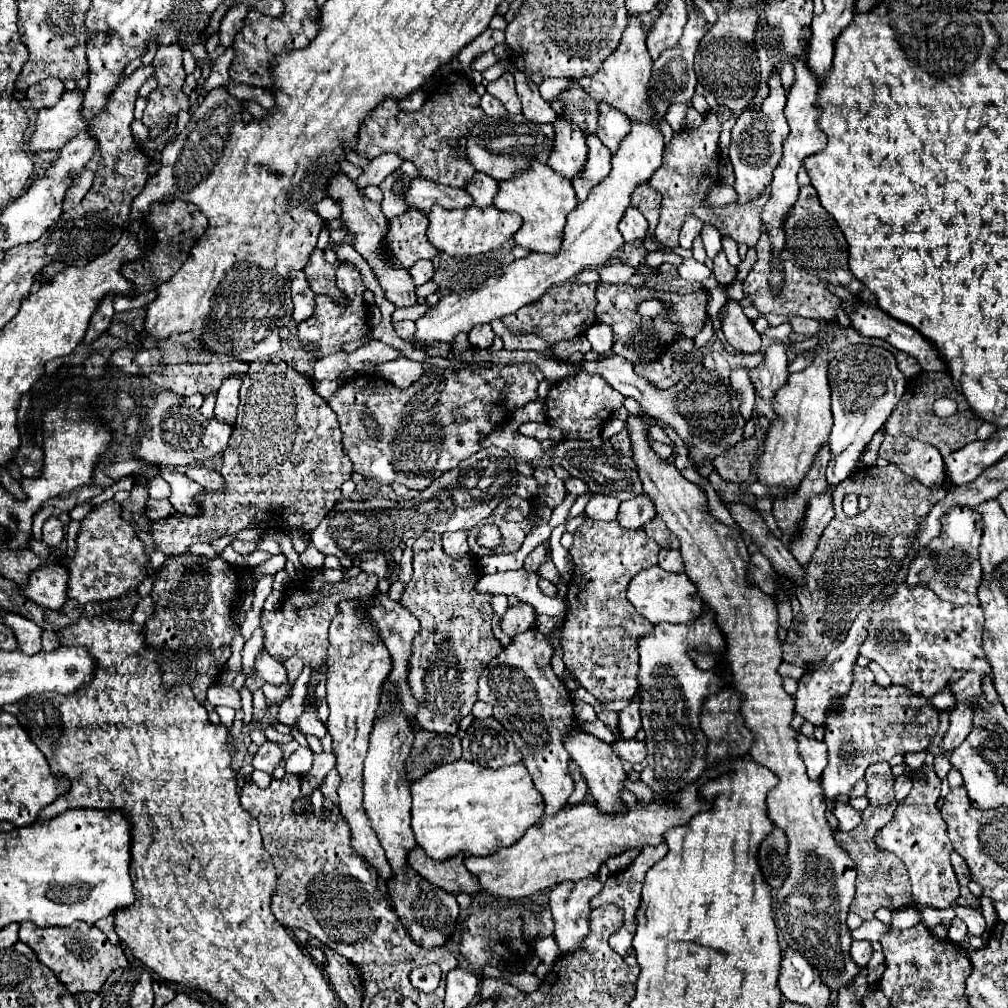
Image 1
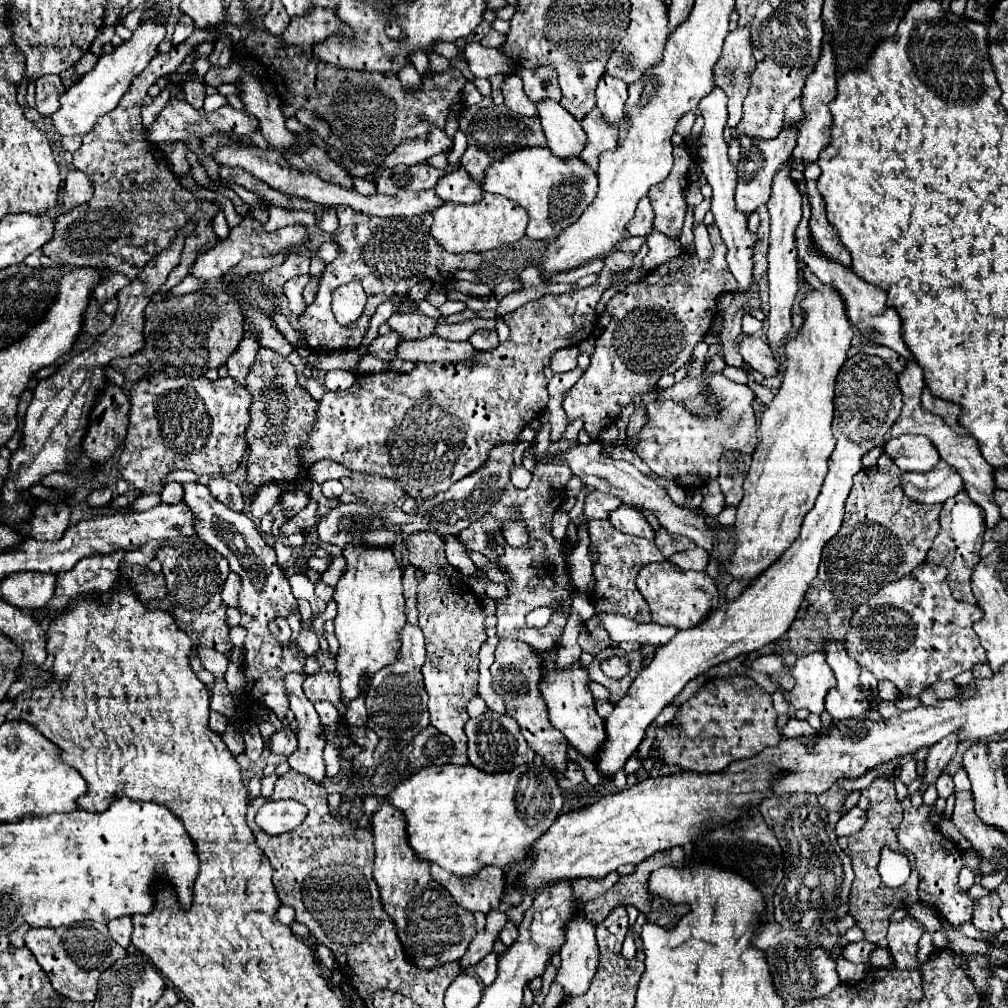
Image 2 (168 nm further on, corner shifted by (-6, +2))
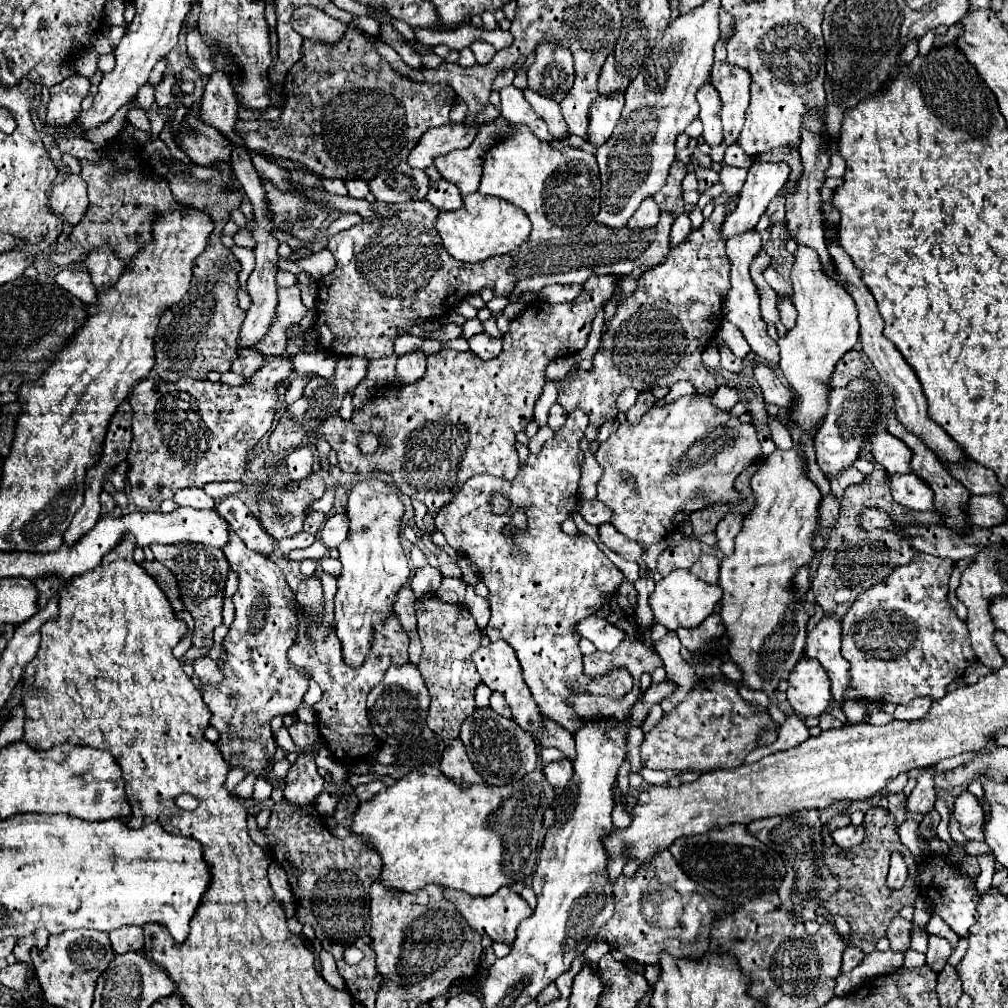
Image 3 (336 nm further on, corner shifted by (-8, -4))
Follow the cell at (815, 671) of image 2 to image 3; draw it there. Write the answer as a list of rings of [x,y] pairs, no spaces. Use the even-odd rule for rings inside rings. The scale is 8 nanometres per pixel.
[[[802,658],[788,682],[788,702],[800,718],[820,716],[832,700],[830,678],[814,658]]]

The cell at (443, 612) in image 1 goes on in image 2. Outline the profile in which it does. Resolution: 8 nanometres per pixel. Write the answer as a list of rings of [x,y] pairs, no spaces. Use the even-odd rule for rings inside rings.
[[[418,532],[418,534],[412,534],[408,540],[406,540],[406,550],[408,550],[408,560],[410,560],[410,564],[414,564],[414,566],[418,566],[420,570],[422,570],[422,580],[420,580],[420,584],[418,584],[418,612],[420,612],[420,628],[422,628],[422,632],[424,632],[424,636],[426,636],[426,664],[422,666],[422,676],[424,676],[424,686],[426,686],[426,692],[428,692],[428,712],[430,712],[430,724],[434,726],[434,728],[438,728],[442,734],[446,734],[448,738],[452,738],[452,742],[454,742],[454,748],[456,748],[456,756],[454,756],[454,760],[450,760],[450,762],[454,762],[454,764],[464,764],[464,762],[468,762],[468,758],[466,758],[466,734],[464,734],[464,724],[468,722],[468,714],[466,714],[466,704],[478,694],[478,676],[480,676],[480,672],[478,672],[478,664],[480,664],[480,660],[478,660],[478,652],[480,652],[480,648],[482,648],[482,644],[486,642],[486,624],[484,624],[484,620],[486,620],[486,614],[484,614],[484,610],[482,610],[482,604],[480,604],[480,598],[470,590],[470,586],[468,586],[468,582],[464,580],[464,576],[452,566],[452,564],[448,564],[448,560],[446,560],[446,556],[444,556],[444,540],[442,540],[442,536],[436,536],[436,532]]]

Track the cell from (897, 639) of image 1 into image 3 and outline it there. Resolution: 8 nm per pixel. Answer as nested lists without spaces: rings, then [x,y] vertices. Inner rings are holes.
[[[916,554],[912,562],[898,566],[890,576],[874,584],[870,590],[858,594],[842,618],[842,654],[850,662],[850,684],[844,700],[864,702],[892,702],[908,704],[914,698],[928,696],[938,700],[946,694],[946,688],[956,678],[962,678],[964,670],[976,662],[974,650],[970,650],[970,634],[966,634],[966,622],[958,620],[952,606],[946,600],[948,580],[954,562],[950,558],[934,558],[930,554]]]

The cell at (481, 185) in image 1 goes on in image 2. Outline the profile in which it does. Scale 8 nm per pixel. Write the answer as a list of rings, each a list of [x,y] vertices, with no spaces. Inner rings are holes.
[[[464,168],[454,170],[444,174],[438,184],[436,184],[436,194],[446,200],[446,202],[456,202],[456,204],[476,204],[484,196],[482,184],[474,182]]]

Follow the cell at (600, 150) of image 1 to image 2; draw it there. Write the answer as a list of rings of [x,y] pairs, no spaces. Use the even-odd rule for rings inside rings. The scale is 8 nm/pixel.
[[[598,108],[588,112],[588,116],[580,124],[584,124],[584,132],[588,136],[588,142],[580,154],[580,160],[592,170],[598,170],[600,154],[606,150],[614,150],[618,144],[618,128],[610,128],[610,124],[604,124],[604,120],[600,120]]]

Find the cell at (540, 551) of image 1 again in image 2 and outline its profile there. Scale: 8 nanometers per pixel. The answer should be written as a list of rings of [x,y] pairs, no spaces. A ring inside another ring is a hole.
[[[558,508],[556,514],[554,514],[554,518],[552,518],[552,536],[556,540],[564,540],[566,526],[568,526],[568,514],[562,508]]]

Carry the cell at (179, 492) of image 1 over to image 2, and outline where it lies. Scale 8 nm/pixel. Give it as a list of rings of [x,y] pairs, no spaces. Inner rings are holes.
[[[186,482],[182,484],[184,486],[184,502],[188,504],[188,508],[192,510],[194,514],[194,528],[198,532],[198,538],[208,544],[210,548],[214,548],[218,554],[222,554],[228,564],[230,564],[230,570],[236,572],[240,578],[242,578],[242,590],[240,590],[240,612],[242,612],[242,626],[248,630],[246,634],[246,640],[244,640],[244,648],[246,648],[246,660],[244,660],[244,676],[246,676],[246,696],[250,703],[247,704],[249,709],[252,706],[262,704],[266,708],[270,708],[270,712],[274,712],[278,718],[284,718],[286,712],[288,712],[288,698],[286,698],[286,692],[284,692],[284,684],[282,684],[282,676],[288,674],[288,672],[302,672],[304,668],[304,660],[306,656],[298,650],[298,646],[292,642],[290,648],[284,648],[274,636],[272,632],[268,630],[268,622],[274,620],[278,614],[280,616],[288,616],[290,612],[294,612],[298,608],[296,604],[296,598],[292,596],[290,592],[290,584],[284,576],[284,572],[278,568],[278,562],[276,562],[276,552],[272,546],[266,544],[266,540],[262,538],[262,534],[256,530],[256,524],[244,514],[244,512],[232,512],[228,506],[220,504],[212,494],[210,490],[200,484],[200,482]]]

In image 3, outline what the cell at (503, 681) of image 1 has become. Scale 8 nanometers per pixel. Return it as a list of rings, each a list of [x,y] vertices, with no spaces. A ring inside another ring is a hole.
[[[496,640],[496,642],[490,642],[486,648],[478,648],[474,650],[472,654],[472,662],[476,664],[480,676],[482,676],[482,682],[494,690],[494,692],[500,692],[504,694],[506,702],[510,704],[510,710],[512,710],[512,716],[514,720],[522,726],[522,730],[530,730],[530,734],[538,734],[538,730],[542,728],[542,716],[540,716],[540,708],[538,704],[534,702],[532,694],[530,694],[530,688],[526,686],[524,678],[522,678],[522,668],[520,668],[520,662],[514,654],[514,650],[502,642],[502,640]]]

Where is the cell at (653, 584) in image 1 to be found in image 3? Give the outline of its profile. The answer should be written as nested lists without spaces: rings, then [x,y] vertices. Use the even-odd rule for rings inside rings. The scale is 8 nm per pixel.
[[[674,570],[656,584],[656,590],[650,594],[650,606],[656,622],[664,624],[668,630],[678,630],[682,626],[696,628],[714,612],[714,606],[720,602],[720,598],[722,598],[720,586],[710,586],[694,578],[694,574],[688,570]]]

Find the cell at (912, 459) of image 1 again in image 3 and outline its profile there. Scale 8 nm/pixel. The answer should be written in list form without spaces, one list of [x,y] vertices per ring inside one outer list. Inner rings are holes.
[[[886,430],[870,434],[870,454],[888,474],[910,472],[910,450]]]

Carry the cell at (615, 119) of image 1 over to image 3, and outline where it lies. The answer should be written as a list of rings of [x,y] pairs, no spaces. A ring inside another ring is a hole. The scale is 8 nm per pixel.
[[[610,52],[610,56],[606,58],[602,72],[600,72],[600,80],[598,80],[598,92],[600,94],[616,94],[618,90],[624,90],[628,86],[628,80],[616,70],[616,60],[614,60],[614,52]]]

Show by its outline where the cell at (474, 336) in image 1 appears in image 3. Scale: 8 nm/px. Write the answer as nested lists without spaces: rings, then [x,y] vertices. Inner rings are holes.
[[[486,332],[472,336],[468,342],[470,342],[470,350],[472,350],[478,358],[482,358],[482,360],[492,360],[492,358],[496,358],[496,356],[500,354],[500,350],[502,350],[502,340],[492,338],[492,336],[488,336]]]

